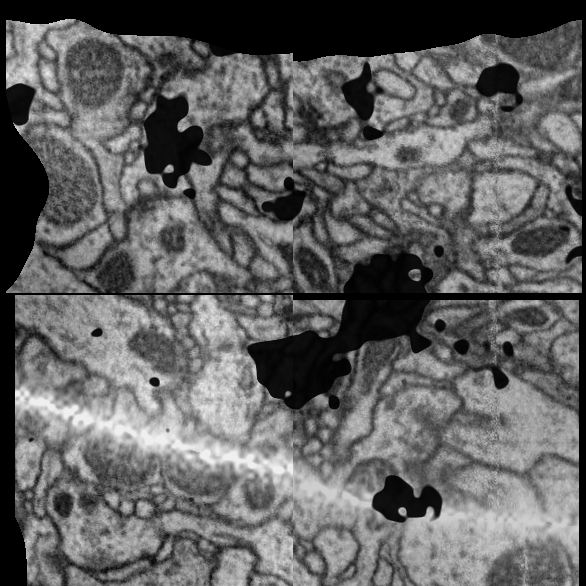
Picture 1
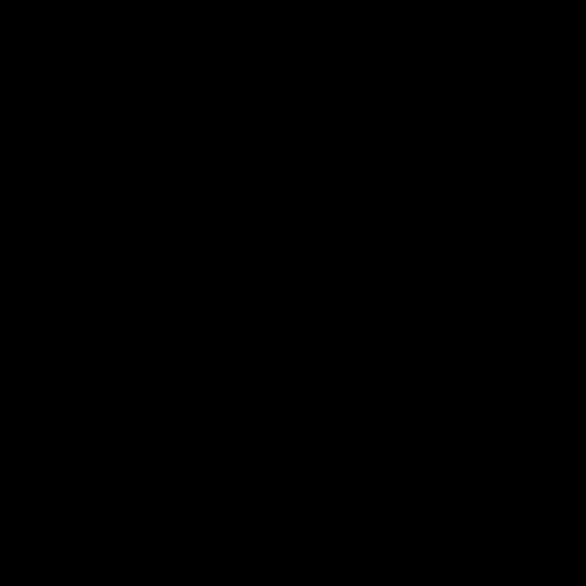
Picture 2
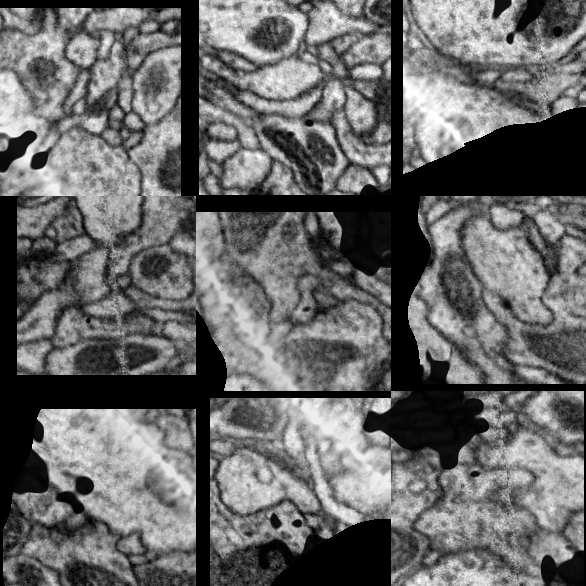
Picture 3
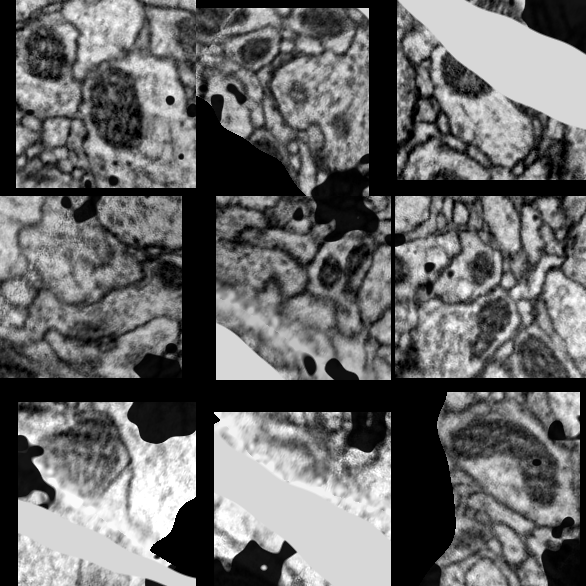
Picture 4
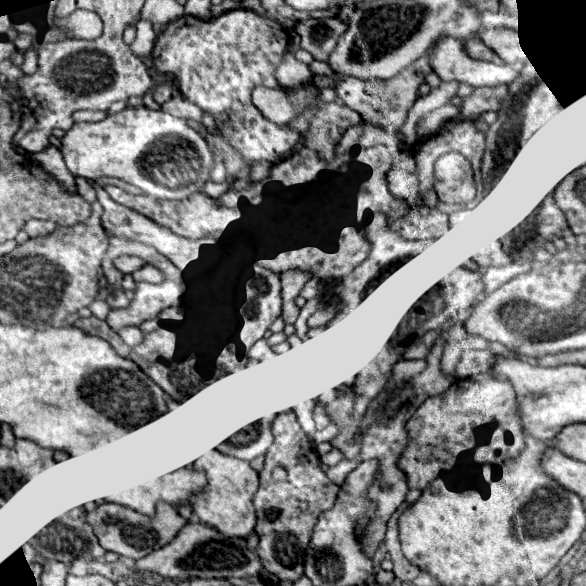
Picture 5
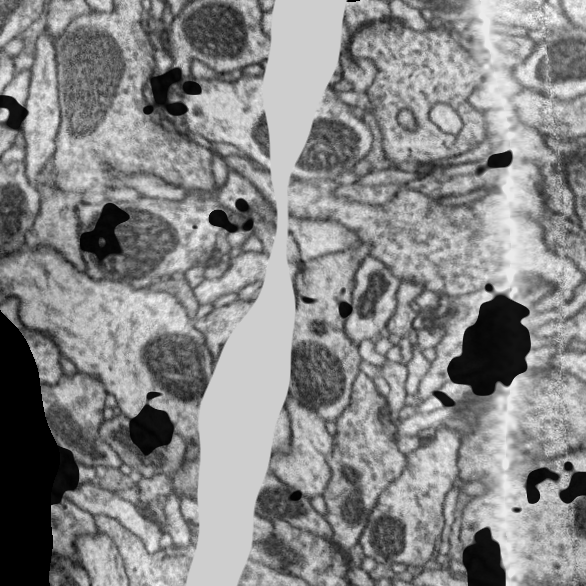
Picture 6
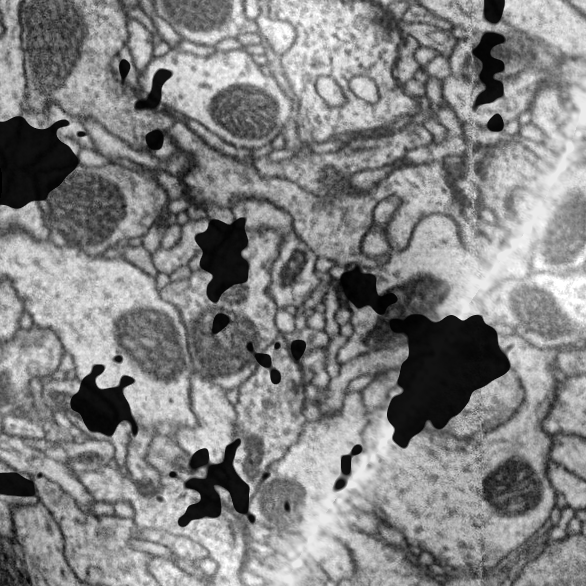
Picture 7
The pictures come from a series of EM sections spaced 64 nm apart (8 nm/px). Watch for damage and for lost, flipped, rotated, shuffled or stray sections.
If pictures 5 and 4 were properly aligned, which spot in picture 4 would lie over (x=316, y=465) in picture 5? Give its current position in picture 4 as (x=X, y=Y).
(x=406, y=347)

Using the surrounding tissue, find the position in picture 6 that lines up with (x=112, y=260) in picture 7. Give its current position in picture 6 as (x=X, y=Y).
(x=152, y=291)

